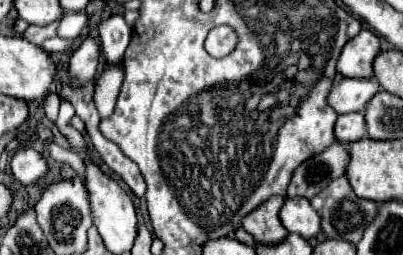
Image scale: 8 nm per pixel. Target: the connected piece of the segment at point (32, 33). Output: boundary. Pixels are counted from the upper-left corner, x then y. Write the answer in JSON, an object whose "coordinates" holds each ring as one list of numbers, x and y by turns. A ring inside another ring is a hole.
{"coordinates":[[53,22,51,26,29,26,21,36,29,40,31,44,41,44,45,38,53,38,57,32,59,22]]}

